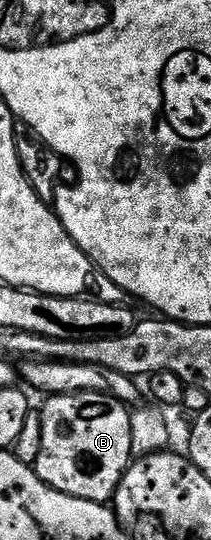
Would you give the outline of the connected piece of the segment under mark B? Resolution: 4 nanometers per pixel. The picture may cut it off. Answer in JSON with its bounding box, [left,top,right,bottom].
[34,394,132,503]

